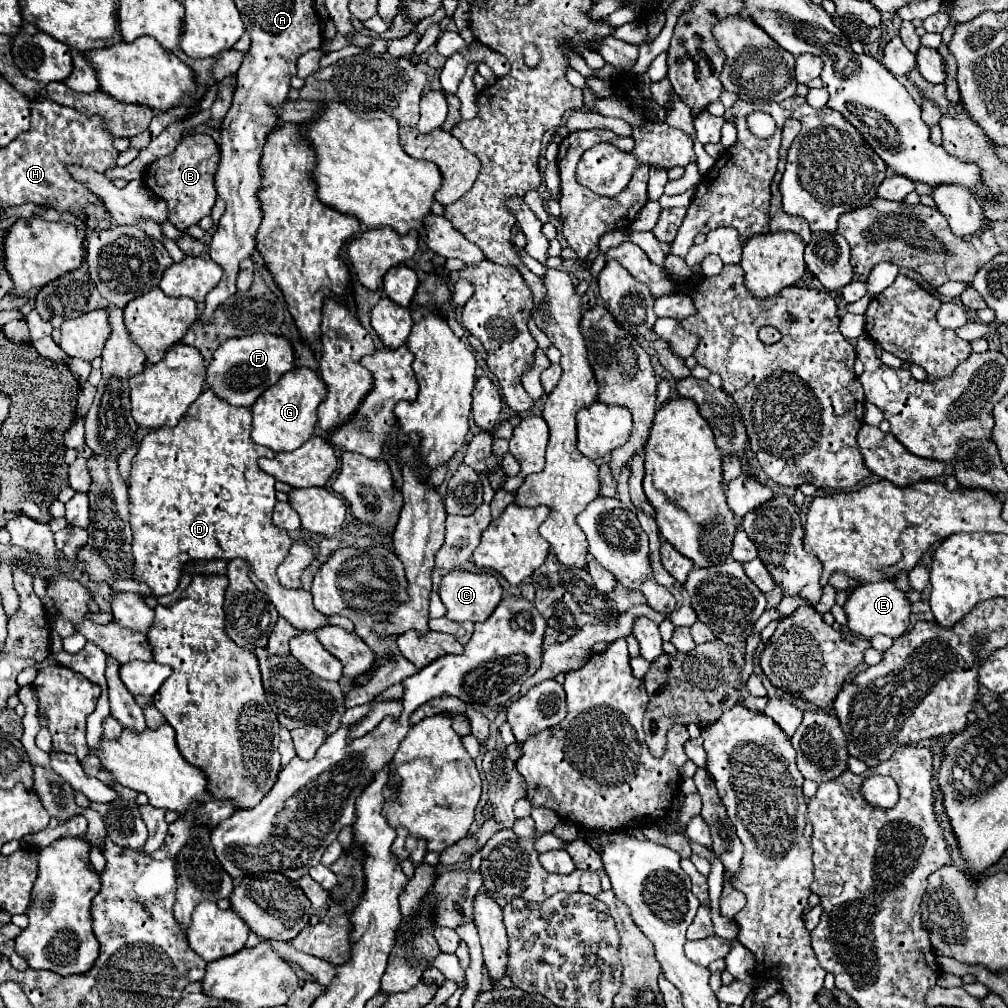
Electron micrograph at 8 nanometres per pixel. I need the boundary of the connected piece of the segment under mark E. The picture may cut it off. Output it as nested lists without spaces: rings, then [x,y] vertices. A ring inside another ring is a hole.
[[[884,578],[876,584],[864,584],[858,586],[848,602],[844,604],[844,610],[848,614],[848,628],[864,638],[872,638],[876,634],[886,634],[890,638],[902,636],[908,626],[910,626],[910,612],[912,612],[912,602],[906,598],[904,590],[896,588],[894,578]]]

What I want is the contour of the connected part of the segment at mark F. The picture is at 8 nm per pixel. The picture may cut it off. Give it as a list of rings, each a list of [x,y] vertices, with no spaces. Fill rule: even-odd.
[[[260,332],[252,336],[232,338],[214,352],[212,362],[206,368],[208,386],[234,406],[252,406],[256,398],[278,382],[278,378],[294,368],[294,348],[286,336]]]

